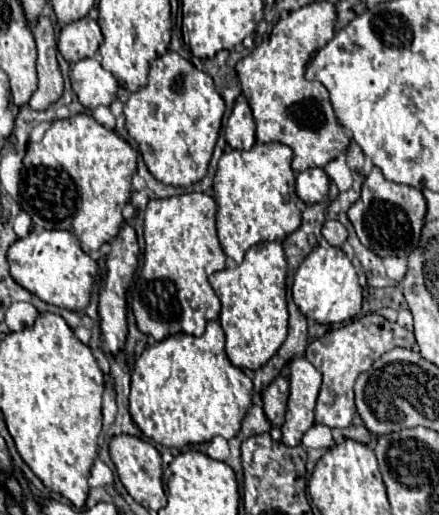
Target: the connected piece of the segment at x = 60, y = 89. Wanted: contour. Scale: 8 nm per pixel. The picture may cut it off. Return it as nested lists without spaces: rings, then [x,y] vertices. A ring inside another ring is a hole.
[[[40,16],[34,26],[34,38],[38,46],[38,88],[30,98],[34,110],[50,108],[64,92],[64,80],[56,60],[56,34],[48,16]]]

